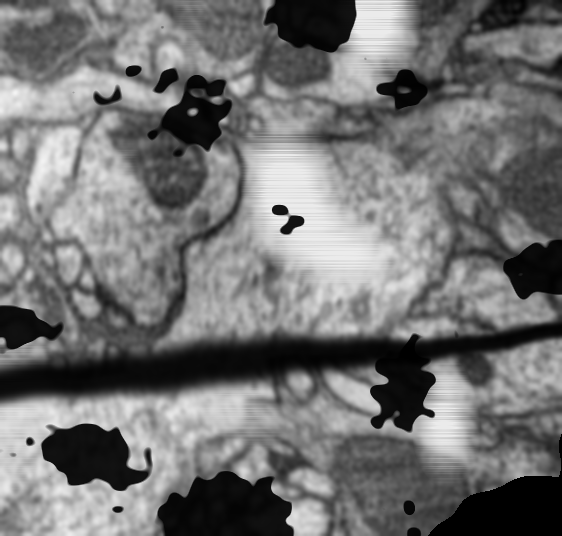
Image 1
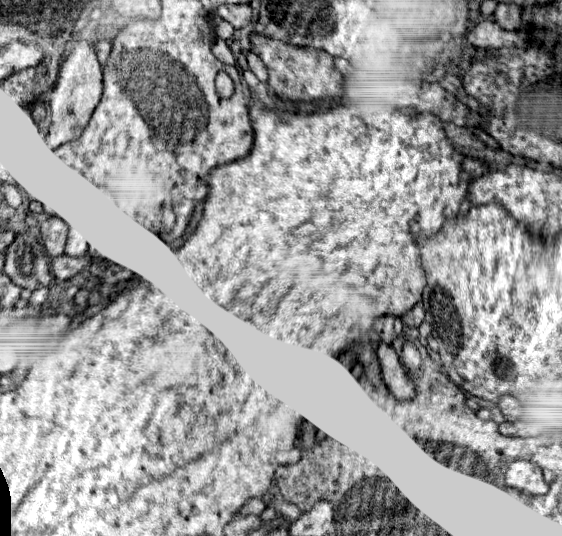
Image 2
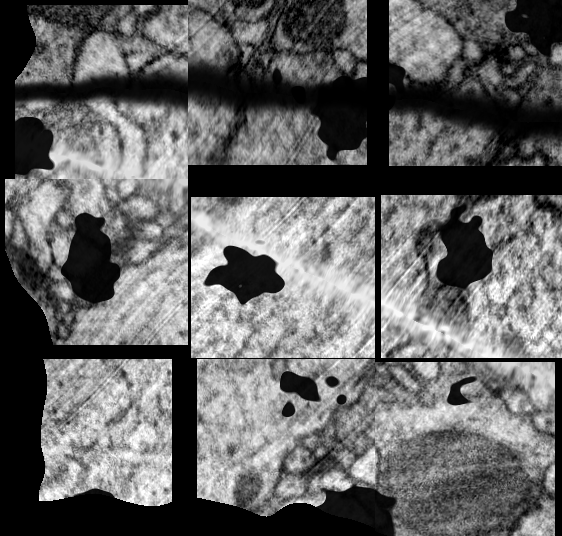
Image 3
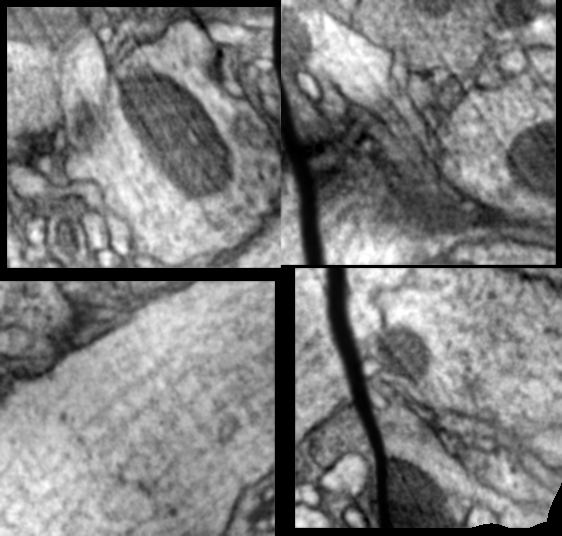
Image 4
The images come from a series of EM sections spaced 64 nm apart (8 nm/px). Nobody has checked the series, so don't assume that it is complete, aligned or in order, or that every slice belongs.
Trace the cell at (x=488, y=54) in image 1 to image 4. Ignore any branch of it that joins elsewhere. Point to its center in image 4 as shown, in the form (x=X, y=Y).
(x=546, y=30)

